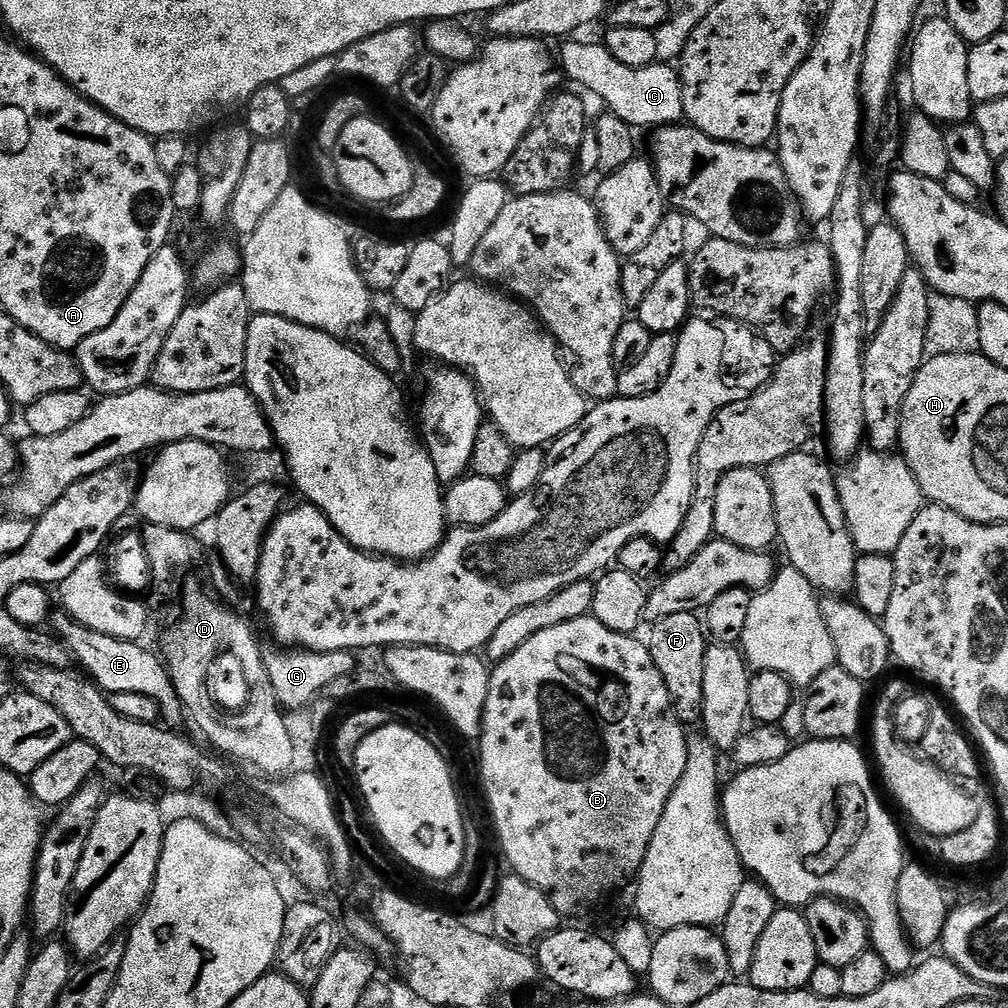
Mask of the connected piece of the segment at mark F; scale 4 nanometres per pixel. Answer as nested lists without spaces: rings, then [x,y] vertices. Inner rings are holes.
[[[694,612],[670,614],[647,630],[649,631],[648,636],[646,635],[648,653],[658,674],[662,674],[662,682],[666,682],[672,713],[685,726],[699,725],[703,718],[703,670],[706,665],[706,652],[710,645],[705,621]]]

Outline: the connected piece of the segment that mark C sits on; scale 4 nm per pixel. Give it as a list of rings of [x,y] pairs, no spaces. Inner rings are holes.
[[[580,38],[561,43],[564,45],[560,48],[560,56],[558,52],[559,67],[567,79],[569,76],[586,91],[601,96],[607,111],[613,112],[636,130],[665,128],[667,124],[679,124],[685,119],[680,73],[671,63],[657,62],[641,68],[622,66],[622,62],[618,62],[618,58],[614,58],[614,54],[610,54],[603,43],[583,44],[576,39]]]

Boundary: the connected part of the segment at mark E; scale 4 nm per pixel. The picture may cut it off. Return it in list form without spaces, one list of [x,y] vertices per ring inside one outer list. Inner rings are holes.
[[[60,614],[56,620],[56,628],[54,627],[55,635],[63,640],[64,645],[68,647],[68,651],[72,653],[73,661],[77,665],[81,664],[85,668],[87,679],[91,680],[97,688],[105,693],[121,692],[122,694],[146,694],[150,698],[154,698],[154,702],[160,708],[160,720],[165,725],[176,726],[180,719],[185,719],[186,709],[181,704],[176,687],[172,684],[172,675],[168,672],[168,665],[164,663],[159,655],[156,656],[152,652],[147,652],[143,648],[143,643],[135,640],[119,640],[118,638],[110,638],[106,634],[98,634],[92,632],[88,628],[76,623],[71,616]]]

